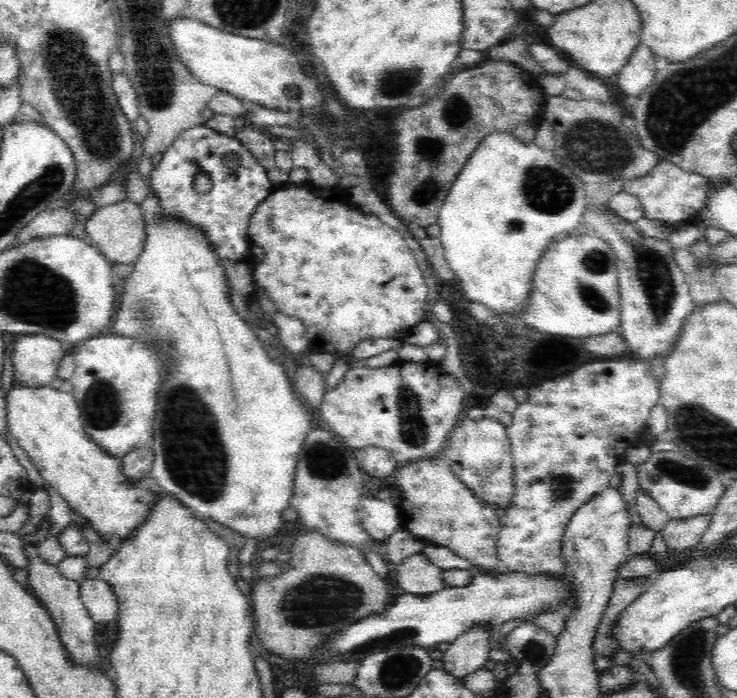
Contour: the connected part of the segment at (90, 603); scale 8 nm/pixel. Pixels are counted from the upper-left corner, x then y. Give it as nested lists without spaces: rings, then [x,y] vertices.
[[[82,579],[80,581],[80,598],[94,622],[116,621],[118,601],[112,587],[105,580]]]

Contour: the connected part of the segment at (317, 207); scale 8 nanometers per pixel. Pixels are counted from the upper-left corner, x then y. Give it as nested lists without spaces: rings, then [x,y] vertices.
[[[286,184],[277,188],[273,193],[260,203],[260,206],[253,212],[248,224],[248,236],[253,246],[260,246],[264,250],[265,260],[256,263],[252,270],[255,289],[264,289],[274,304],[277,312],[284,315],[294,316],[300,319],[306,327],[306,334],[309,338],[310,351],[329,352],[334,356],[348,354],[359,342],[368,339],[405,339],[408,331],[418,323],[425,320],[424,306],[426,306],[426,296],[428,296],[428,286],[426,278],[422,274],[418,261],[402,235],[391,226],[384,224],[377,216],[368,212],[362,212],[355,204],[349,201],[348,193],[342,190],[339,185],[333,188],[316,188],[309,184],[302,186]]]

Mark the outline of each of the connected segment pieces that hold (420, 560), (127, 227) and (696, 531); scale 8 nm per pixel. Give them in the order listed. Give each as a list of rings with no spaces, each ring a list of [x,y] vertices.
[[[422,552],[413,554],[393,567],[396,571],[398,588],[416,595],[429,595],[446,587],[441,572],[444,571],[430,562]]]
[[[128,200],[98,207],[88,218],[85,232],[91,244],[99,249],[105,258],[113,263],[134,264],[145,245],[145,218],[140,205]]]
[[[713,512],[690,518],[670,519],[662,530],[668,548],[674,553],[692,550],[692,547],[699,544],[709,524],[712,524],[712,515]]]

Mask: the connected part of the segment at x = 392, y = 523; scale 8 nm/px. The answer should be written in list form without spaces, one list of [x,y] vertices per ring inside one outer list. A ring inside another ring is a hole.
[[[362,497],[359,505],[359,519],[371,539],[384,541],[401,526],[400,508],[391,502],[377,498]]]

